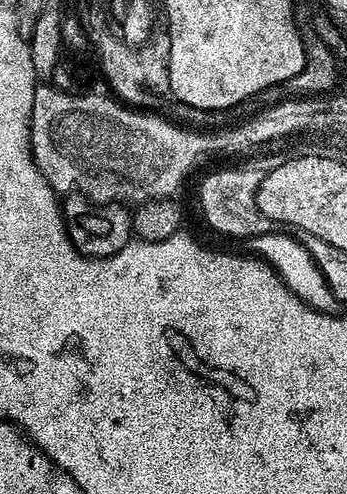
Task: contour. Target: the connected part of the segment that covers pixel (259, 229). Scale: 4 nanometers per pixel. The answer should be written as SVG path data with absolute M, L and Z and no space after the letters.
M260 161L256 167L242 167L240 169L226 169L206 176L200 185L200 207L205 221L218 233L230 237L262 236L268 233L280 233L293 238L296 242L312 241L310 231L294 224L282 223L262 215L257 209L257 189L268 174L268 165Z

